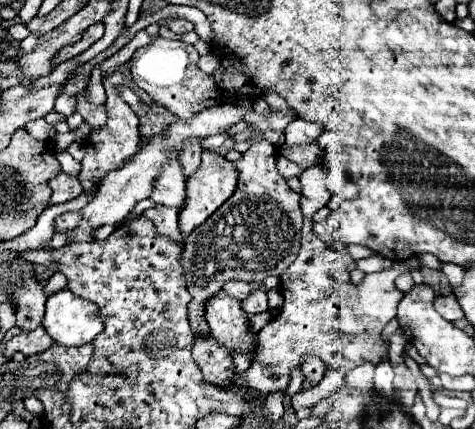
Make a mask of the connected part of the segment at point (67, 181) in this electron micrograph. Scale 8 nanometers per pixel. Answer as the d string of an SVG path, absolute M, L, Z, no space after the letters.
M59 173L57 177L51 179L51 189L53 189L53 195L51 195L49 207L73 201L75 197L79 197L83 193L83 187L81 187L79 179L77 177L69 177L65 173Z

